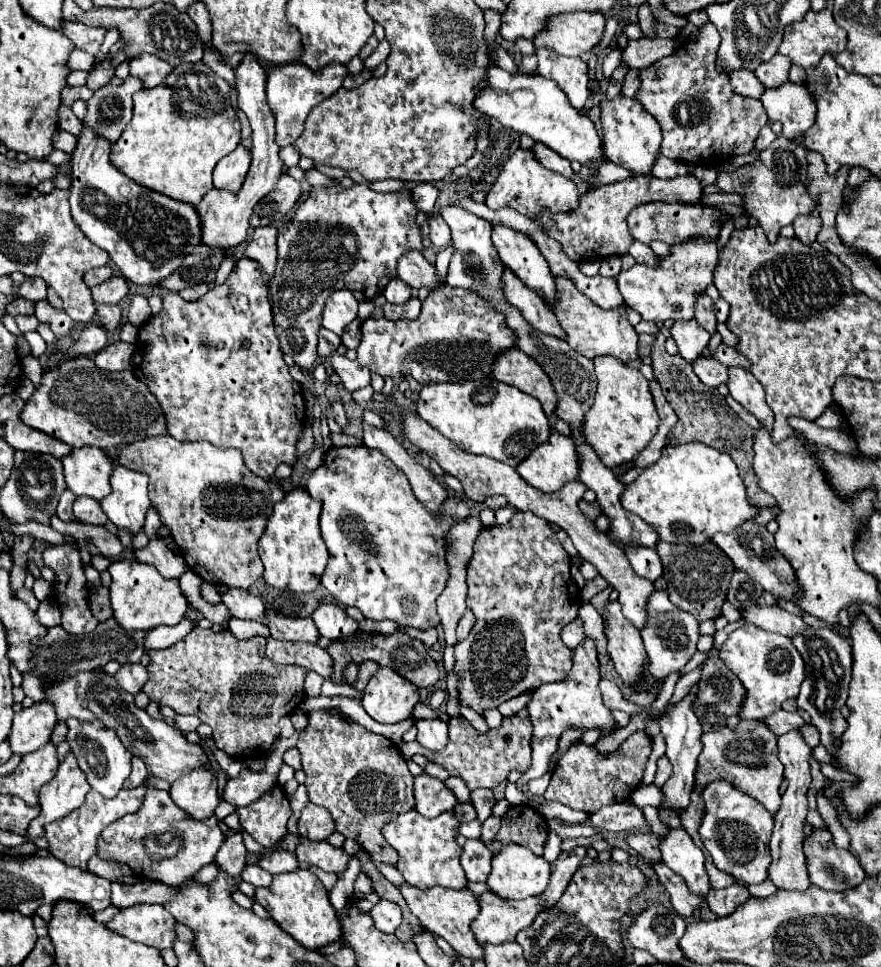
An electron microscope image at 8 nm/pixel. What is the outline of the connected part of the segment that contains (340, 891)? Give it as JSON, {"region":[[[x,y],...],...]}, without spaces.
{"region":[[[352,855],[347,870],[339,876],[339,880],[329,892],[329,900],[336,912],[345,907],[348,897],[353,894],[355,879],[361,872],[360,865],[359,859]]]}

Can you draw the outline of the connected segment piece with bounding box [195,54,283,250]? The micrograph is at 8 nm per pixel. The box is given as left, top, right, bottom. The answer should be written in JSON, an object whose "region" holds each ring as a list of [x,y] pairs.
{"region":[[[247,54],[245,60],[235,70],[237,76],[237,92],[239,92],[239,106],[247,114],[251,128],[253,128],[253,146],[251,146],[251,170],[241,186],[239,192],[229,190],[217,190],[213,188],[205,198],[195,206],[197,214],[201,214],[201,244],[213,246],[213,248],[233,248],[245,242],[247,230],[249,230],[249,218],[253,214],[255,204],[273,190],[275,182],[283,174],[283,160],[279,158],[279,146],[275,142],[275,120],[265,100],[265,82],[267,74],[265,68],[261,68],[255,60],[255,56]]]}

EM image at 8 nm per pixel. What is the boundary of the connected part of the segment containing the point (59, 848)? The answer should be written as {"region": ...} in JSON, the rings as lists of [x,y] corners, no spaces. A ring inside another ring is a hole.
{"region":[[[145,786],[139,788],[131,788],[131,790],[121,790],[117,794],[117,798],[103,798],[101,794],[97,794],[95,790],[91,790],[83,802],[83,806],[75,808],[71,814],[67,814],[65,818],[59,818],[57,822],[45,826],[45,840],[49,844],[49,854],[61,862],[65,862],[67,866],[75,866],[81,870],[87,870],[87,862],[89,858],[93,858],[97,854],[97,838],[101,836],[101,832],[115,822],[117,818],[129,814],[129,812],[137,812],[141,802],[145,796]]]}

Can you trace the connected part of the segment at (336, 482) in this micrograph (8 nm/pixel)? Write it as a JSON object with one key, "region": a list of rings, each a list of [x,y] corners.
{"region":[[[367,446],[331,448],[325,454],[321,470],[309,476],[307,492],[323,502],[321,536],[329,550],[329,562],[321,576],[321,584],[327,592],[337,602],[359,608],[369,620],[393,620],[399,626],[411,626],[417,630],[437,628],[439,616],[435,600],[449,580],[445,558],[449,546],[447,534],[453,524],[471,516],[465,498],[449,494],[439,516],[429,514],[429,510],[425,510],[425,506],[415,498],[405,474],[401,474],[401,470],[379,450]]]}

